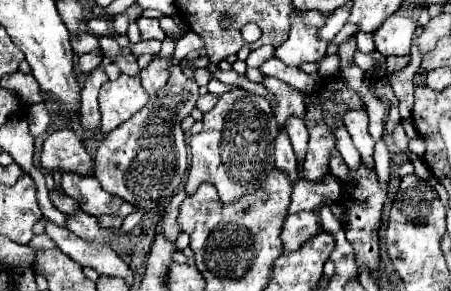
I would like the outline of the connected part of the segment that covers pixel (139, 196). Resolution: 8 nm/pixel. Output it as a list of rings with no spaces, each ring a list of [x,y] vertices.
[[[173,64],[169,82],[155,94],[155,102],[149,98],[133,120],[109,132],[99,144],[93,176],[99,180],[101,188],[109,194],[121,196],[139,210],[161,212],[181,188],[189,168],[185,132],[179,124],[193,112],[197,98],[197,82],[187,78],[179,64]]]

